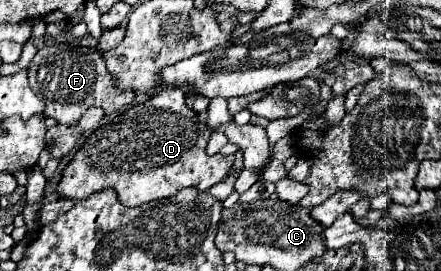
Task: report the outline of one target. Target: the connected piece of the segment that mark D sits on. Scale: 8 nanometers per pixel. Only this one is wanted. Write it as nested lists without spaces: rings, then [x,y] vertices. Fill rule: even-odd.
[[[165,89],[93,131],[63,169],[57,193],[65,199],[81,201],[91,193],[113,189],[123,205],[139,207],[155,199],[171,197],[185,187],[209,191],[227,177],[233,167],[233,155],[209,157],[205,145],[211,131],[207,129],[205,137],[205,129],[195,111],[187,107],[183,93]]]

